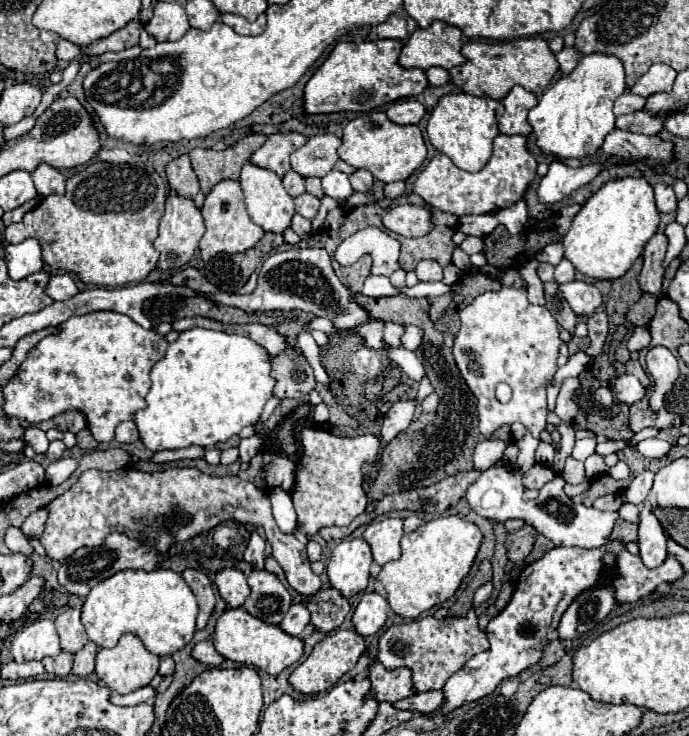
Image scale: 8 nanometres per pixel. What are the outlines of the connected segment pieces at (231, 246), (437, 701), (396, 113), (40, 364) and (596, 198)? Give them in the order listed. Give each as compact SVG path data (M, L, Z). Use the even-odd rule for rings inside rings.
M222 180L216 186L212 186L212 190L204 200L202 216L206 222L206 234L200 240L200 254L204 262L210 262L216 254L222 254L222 252L224 254L246 252L264 236L264 230L258 224L254 224L246 212L244 194L238 180Z
M428 690L428 692L418 692L404 700L398 700L394 706L400 710L418 710L422 714L434 714L442 704L444 704L444 692Z
M396 100L388 106L386 114L396 124L418 124L426 108L418 100Z
M94 312L84 316L72 316L64 324L60 324L60 332L56 336L42 338L28 354L28 358L18 368L16 376L4 388L4 412L14 418L24 418L28 422L42 422L66 410L82 410L88 420L88 428L92 430L98 442L110 442L114 438L114 428L130 420L132 414L140 408L146 408L144 394L150 388L150 368L158 362L168 348L164 336L154 334L152 330L144 330L140 324L130 320L118 312Z
M644 176L610 180L594 192L574 216L570 230L562 240L564 256L578 272L584 272L590 278L620 278L642 254L646 242L656 234L658 224L660 212L654 202L654 188Z

